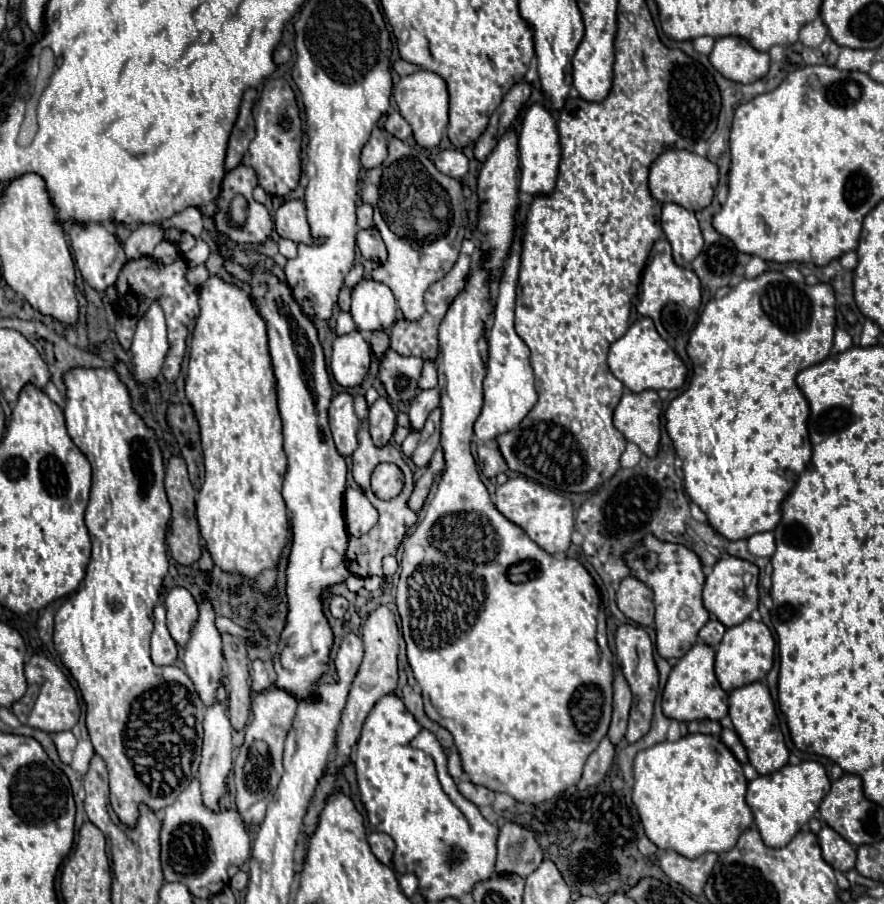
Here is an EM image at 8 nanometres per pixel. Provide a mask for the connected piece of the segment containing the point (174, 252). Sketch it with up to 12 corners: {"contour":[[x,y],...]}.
{"contour":[[173,242],[157,244],[153,258],[159,264],[171,264],[179,258]]}

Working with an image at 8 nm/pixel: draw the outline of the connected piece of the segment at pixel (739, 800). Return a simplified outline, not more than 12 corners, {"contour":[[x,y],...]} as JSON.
{"contour":[[715,736],[635,756],[647,838],[685,858],[753,824],[747,780]]}

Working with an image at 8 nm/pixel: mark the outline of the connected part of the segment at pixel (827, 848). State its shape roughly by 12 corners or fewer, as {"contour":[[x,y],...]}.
{"contour":[[823,826],[819,838],[831,868],[847,872],[855,866],[855,846],[833,828]]}

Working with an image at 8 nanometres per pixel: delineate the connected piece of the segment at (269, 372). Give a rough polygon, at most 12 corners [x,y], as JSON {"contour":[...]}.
{"contour":[[199,286],[185,394],[213,562],[255,580],[289,532],[267,324]]}

